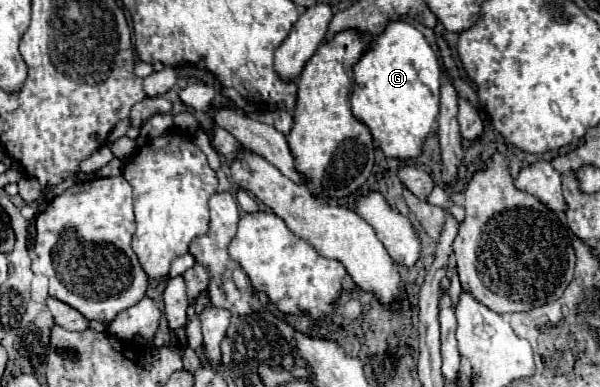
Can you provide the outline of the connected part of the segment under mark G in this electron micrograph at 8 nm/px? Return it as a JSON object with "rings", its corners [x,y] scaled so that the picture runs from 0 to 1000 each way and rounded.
{"rings":[[[650,52],[590,165],[593,222],[587,238],[587,295],[613,326],[637,393],[653,408],[690,408],[730,300],[733,171],[700,78],[673,52]]]}

